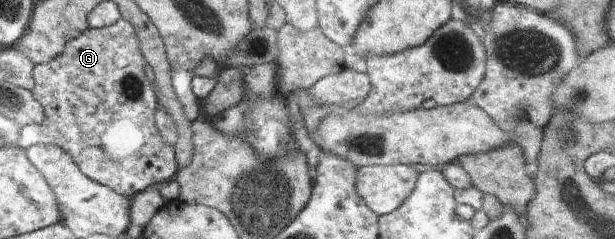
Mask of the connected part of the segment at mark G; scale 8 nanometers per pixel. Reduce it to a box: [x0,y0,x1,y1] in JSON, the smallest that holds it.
[17,18,179,199]

